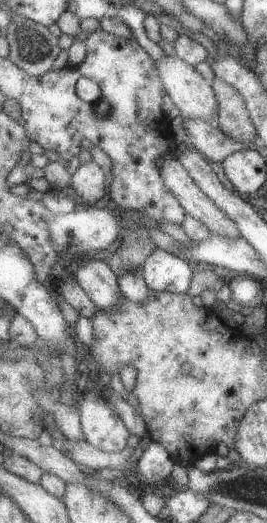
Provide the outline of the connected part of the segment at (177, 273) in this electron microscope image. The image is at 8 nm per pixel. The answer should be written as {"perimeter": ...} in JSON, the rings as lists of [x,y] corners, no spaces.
{"perimeter":[[[157,248],[142,269],[149,288],[154,291],[188,293],[196,266],[179,255]]]}

